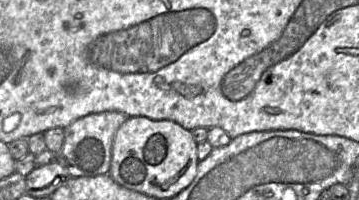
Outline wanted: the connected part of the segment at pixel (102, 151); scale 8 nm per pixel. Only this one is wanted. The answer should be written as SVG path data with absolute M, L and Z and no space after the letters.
M114 111L94 113L80 118L64 128L64 143L61 152L56 155L57 162L68 170L72 177L95 177L109 174L112 146L116 131L129 118L129 116Z

